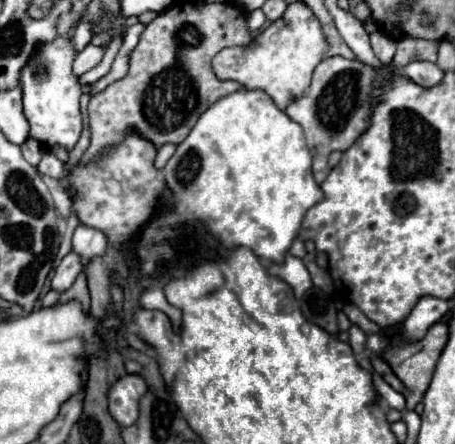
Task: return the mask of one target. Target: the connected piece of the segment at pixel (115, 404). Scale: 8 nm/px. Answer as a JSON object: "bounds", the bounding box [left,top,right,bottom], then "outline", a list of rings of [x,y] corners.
{"bounds":[109,375,147,427],"outline":[[[125,375],[109,389],[109,413],[121,427],[133,425],[139,417],[139,401],[147,393],[147,381],[141,375]]]}

